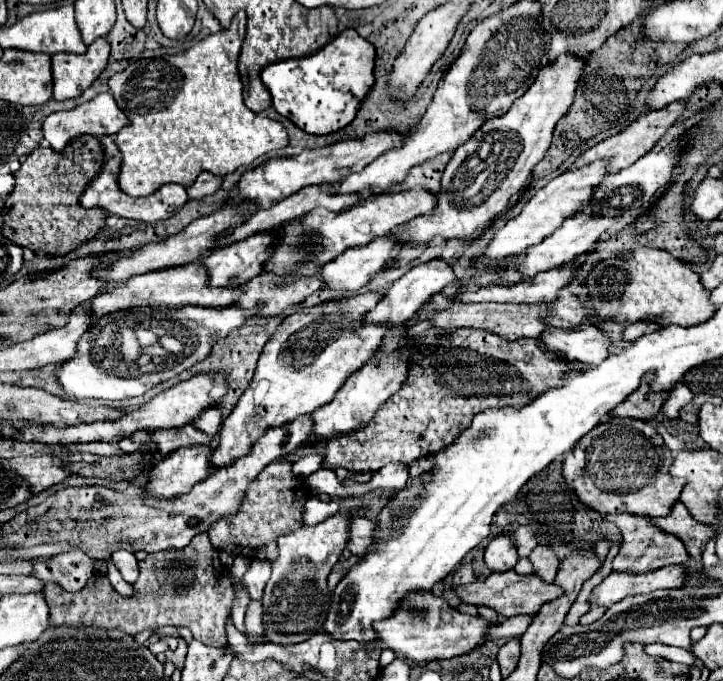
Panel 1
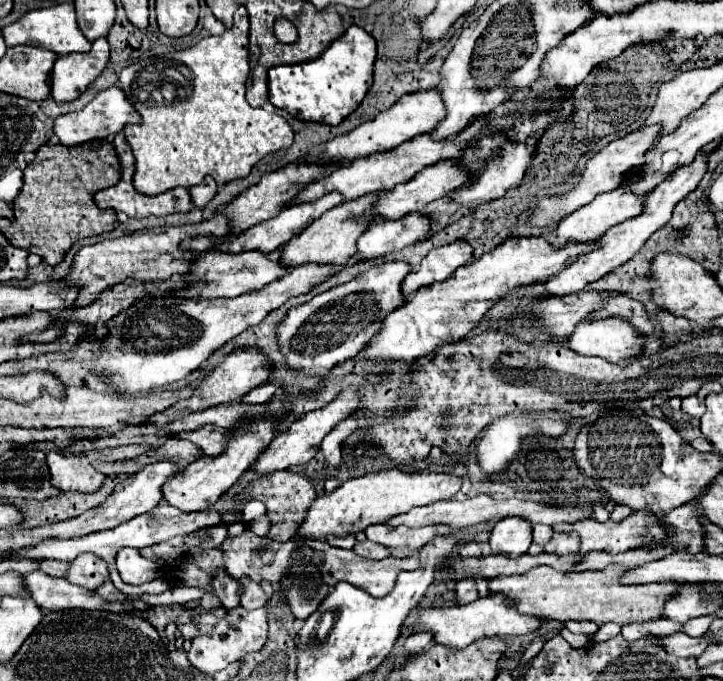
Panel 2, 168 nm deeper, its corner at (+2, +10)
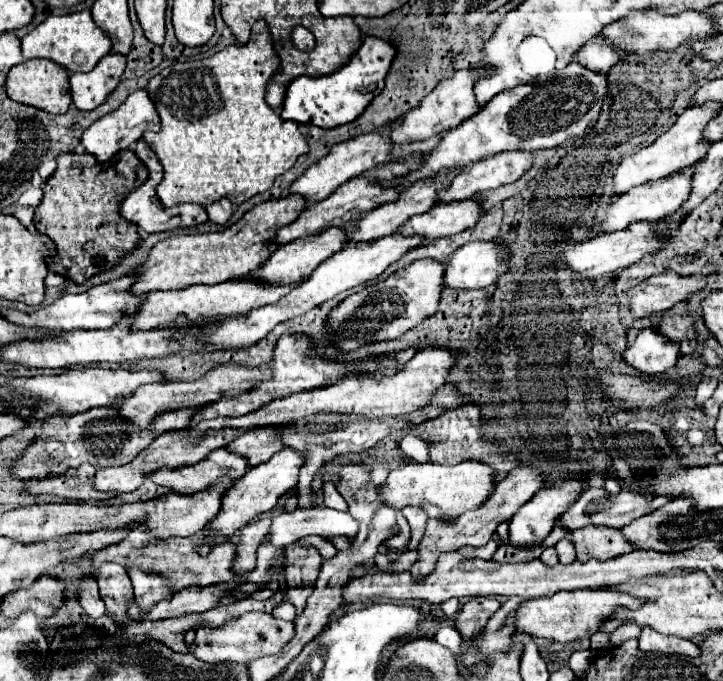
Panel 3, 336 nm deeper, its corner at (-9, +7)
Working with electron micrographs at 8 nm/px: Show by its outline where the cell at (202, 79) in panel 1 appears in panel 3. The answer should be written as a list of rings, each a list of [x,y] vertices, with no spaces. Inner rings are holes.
[[[260,20],[256,22],[248,44],[228,46],[204,62],[176,64],[174,68],[166,68],[150,80],[148,92],[160,114],[162,130],[158,134],[146,132],[144,140],[164,166],[164,180],[156,188],[164,206],[172,208],[184,202],[208,206],[220,198],[228,198],[234,206],[240,206],[248,198],[270,190],[276,176],[290,170],[298,156],[308,152],[308,142],[298,124],[282,120],[272,108],[268,108],[264,100],[266,84],[278,66],[280,58],[276,56],[272,34],[268,24]]]

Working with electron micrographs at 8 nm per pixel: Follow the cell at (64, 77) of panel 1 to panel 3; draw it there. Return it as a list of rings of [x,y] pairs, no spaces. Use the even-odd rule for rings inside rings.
[[[122,54],[104,56],[92,72],[72,74],[70,90],[72,100],[78,110],[94,110],[114,92],[122,72],[126,68],[126,58]]]

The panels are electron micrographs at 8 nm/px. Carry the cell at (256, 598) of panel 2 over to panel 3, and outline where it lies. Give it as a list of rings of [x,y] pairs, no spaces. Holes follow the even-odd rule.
[[[282,602],[274,612],[272,612],[272,616],[276,616],[276,618],[284,618],[284,620],[290,620],[290,622],[294,622],[294,618],[296,618],[296,610],[294,610],[294,606],[290,604],[290,602]]]

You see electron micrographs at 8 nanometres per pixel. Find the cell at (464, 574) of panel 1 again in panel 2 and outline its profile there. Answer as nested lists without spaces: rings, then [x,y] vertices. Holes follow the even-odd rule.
[[[465,577],[465,579],[455,581],[455,593],[457,593],[461,605],[475,601],[475,599],[477,599],[477,587],[475,587],[475,581],[473,581],[471,577]]]

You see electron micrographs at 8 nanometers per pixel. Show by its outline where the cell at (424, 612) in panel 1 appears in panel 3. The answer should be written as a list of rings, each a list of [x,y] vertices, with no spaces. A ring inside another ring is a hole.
[[[614,590],[556,592],[554,596],[526,600],[516,610],[516,626],[518,626],[518,632],[526,632],[530,636],[568,644],[574,640],[590,638],[594,632],[598,632],[600,624],[612,620],[612,612],[616,608],[640,608],[640,600],[636,600],[634,596],[622,594],[622,592],[614,592]]]

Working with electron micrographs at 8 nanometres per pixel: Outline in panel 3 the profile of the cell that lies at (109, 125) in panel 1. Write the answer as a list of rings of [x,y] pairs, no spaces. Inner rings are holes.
[[[138,90],[138,92],[132,92],[132,94],[126,98],[126,102],[124,102],[116,112],[110,112],[110,114],[106,114],[104,118],[96,120],[96,122],[84,132],[82,144],[86,146],[86,152],[88,152],[88,154],[96,156],[96,160],[108,162],[108,160],[112,160],[118,152],[132,148],[132,144],[138,142],[146,130],[160,132],[160,116],[158,116],[156,106],[152,104],[152,98],[148,96],[148,92],[146,92],[146,90]]]

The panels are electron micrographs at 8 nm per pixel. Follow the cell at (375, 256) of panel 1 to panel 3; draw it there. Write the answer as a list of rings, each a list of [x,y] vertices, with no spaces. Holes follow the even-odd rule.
[[[476,194],[468,200],[452,202],[452,204],[436,204],[430,212],[412,216],[402,228],[400,234],[412,236],[422,234],[426,242],[458,234],[466,228],[476,226],[482,212],[482,196]]]

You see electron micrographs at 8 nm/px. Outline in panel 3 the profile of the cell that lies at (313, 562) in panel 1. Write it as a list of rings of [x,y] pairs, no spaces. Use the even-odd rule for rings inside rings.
[[[460,462],[456,466],[442,464],[406,464],[390,472],[384,486],[380,486],[380,496],[392,508],[400,510],[404,506],[420,506],[428,512],[430,518],[442,516],[460,516],[470,508],[484,504],[496,486],[496,470],[484,462]]]

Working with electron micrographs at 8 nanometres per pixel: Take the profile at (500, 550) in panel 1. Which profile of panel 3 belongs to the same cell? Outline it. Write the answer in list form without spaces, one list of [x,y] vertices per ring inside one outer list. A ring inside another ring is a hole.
[[[572,476],[570,480],[564,480],[564,484],[552,486],[552,488],[540,488],[510,520],[510,544],[516,548],[534,548],[540,546],[542,540],[552,532],[556,520],[574,504],[576,496],[586,490],[586,482],[580,482],[580,476]]]

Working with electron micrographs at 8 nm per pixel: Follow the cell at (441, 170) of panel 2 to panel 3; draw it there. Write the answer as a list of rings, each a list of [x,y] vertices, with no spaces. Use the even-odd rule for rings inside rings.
[[[502,152],[496,156],[488,156],[476,164],[472,164],[468,170],[458,174],[450,188],[440,190],[442,202],[452,200],[464,200],[474,196],[476,192],[488,192],[492,188],[498,188],[502,184],[516,182],[524,172],[528,172],[534,164],[534,158],[530,152]]]

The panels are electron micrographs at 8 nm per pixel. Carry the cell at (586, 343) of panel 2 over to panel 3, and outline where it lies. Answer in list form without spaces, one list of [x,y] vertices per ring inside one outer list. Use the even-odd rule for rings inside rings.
[[[642,330],[622,354],[630,366],[640,370],[642,374],[652,376],[676,366],[680,358],[680,346],[658,332]]]

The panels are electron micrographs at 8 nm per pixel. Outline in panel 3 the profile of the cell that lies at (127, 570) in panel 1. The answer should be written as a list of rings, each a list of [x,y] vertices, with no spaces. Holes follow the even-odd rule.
[[[130,568],[128,574],[134,586],[134,600],[142,612],[150,612],[150,608],[156,606],[156,602],[170,596],[170,588],[162,576],[146,574],[138,568]]]

